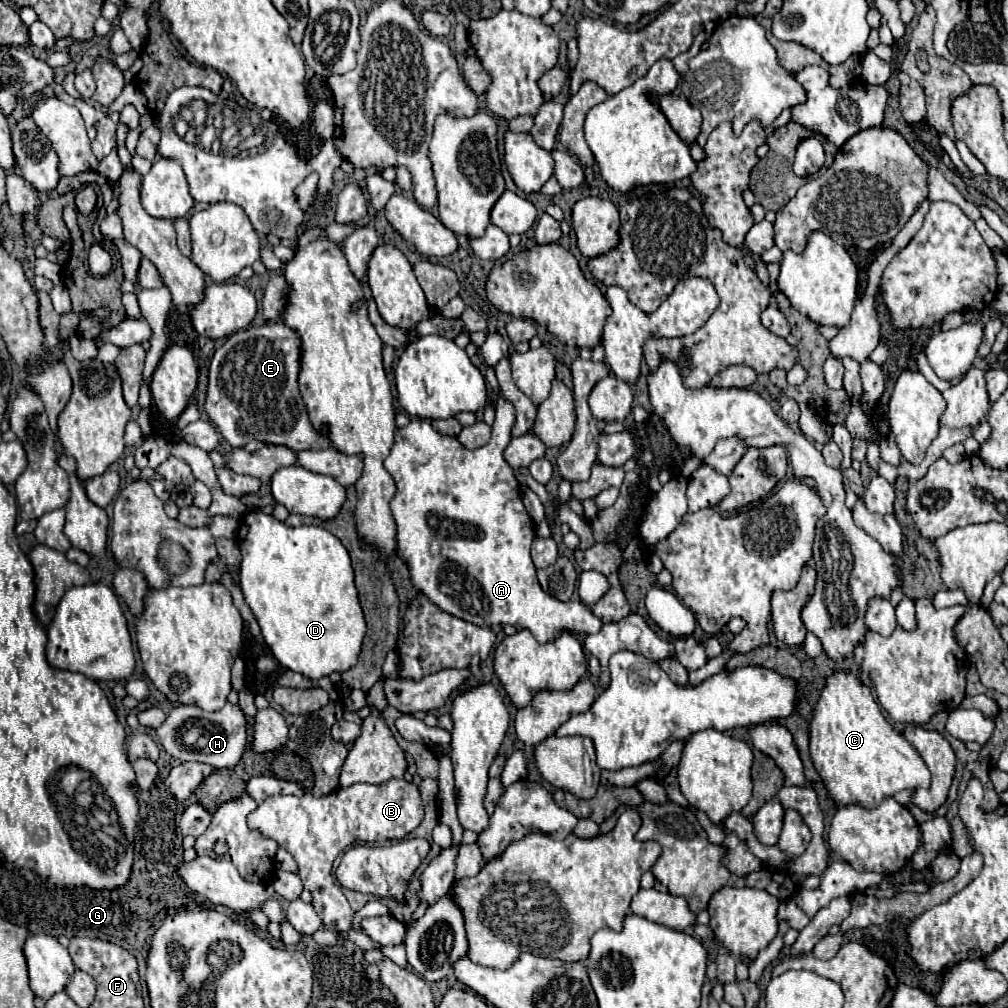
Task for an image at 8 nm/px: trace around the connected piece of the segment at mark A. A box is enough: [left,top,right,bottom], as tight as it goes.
[385,393,601,643]

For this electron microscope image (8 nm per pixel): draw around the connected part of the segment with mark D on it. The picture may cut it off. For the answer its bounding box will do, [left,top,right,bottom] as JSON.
[235,511,367,679]

